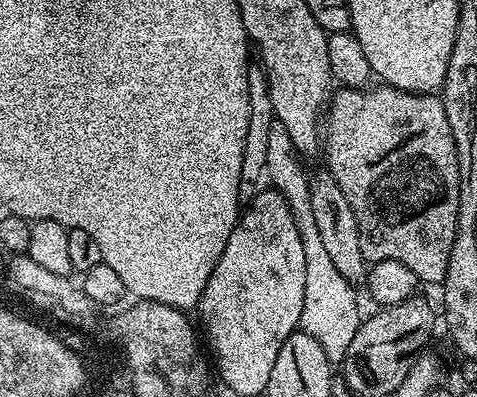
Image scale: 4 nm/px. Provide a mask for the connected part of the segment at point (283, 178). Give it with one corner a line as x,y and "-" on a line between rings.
276,121
273,129
269,129
269,150
265,156
263,183
285,196
293,213
293,221
301,233
301,249
305,249
305,301
301,305
299,327
306,335
313,337
317,345
321,345
328,360
339,363
347,355
361,322
359,303
355,300
356,288
345,277
341,277
340,270
337,265
333,265
333,260
321,241
321,233
317,233
313,205
309,205
311,186
298,161
300,162
289,141
289,132
285,130
285,125

